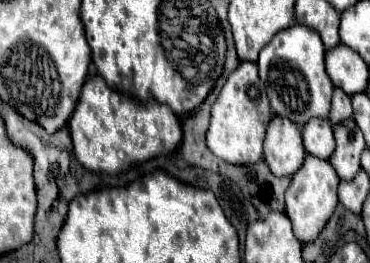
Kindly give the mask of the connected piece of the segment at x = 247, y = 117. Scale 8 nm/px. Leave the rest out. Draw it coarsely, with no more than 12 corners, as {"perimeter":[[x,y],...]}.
{"perimeter":[[252,62],[212,104],[206,144],[228,164],[262,158],[274,116]]}

